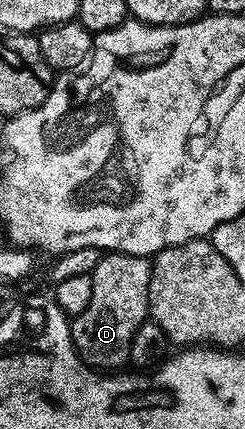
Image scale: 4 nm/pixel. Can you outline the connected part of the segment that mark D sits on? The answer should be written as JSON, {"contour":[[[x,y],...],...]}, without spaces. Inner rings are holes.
{"contour":[[[108,252],[100,257],[96,267],[92,269],[91,275],[94,292],[90,296],[90,304],[86,304],[86,312],[75,315],[71,319],[72,342],[76,346],[76,351],[80,354],[80,359],[87,366],[92,367],[97,372],[116,372],[129,365],[131,344],[135,333],[150,318],[148,293],[152,280],[152,263],[142,254]]]}

